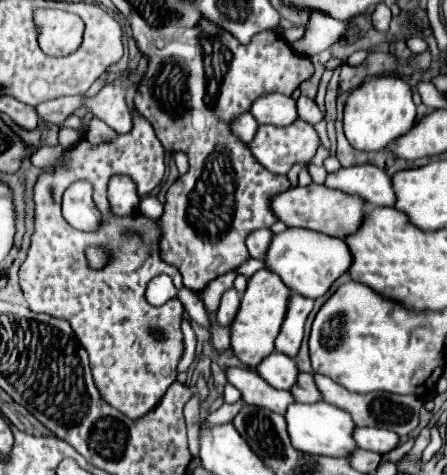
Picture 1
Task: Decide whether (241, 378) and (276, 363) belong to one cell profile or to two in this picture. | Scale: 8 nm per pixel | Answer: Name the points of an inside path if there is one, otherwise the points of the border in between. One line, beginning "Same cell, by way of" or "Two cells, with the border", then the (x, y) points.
Two cells, with the border (254, 369), (272, 387), (286, 391), (290, 390)

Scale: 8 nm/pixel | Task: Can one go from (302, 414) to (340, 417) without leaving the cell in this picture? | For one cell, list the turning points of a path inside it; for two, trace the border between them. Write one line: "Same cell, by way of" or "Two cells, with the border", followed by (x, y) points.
Same cell, by way of (321, 420)

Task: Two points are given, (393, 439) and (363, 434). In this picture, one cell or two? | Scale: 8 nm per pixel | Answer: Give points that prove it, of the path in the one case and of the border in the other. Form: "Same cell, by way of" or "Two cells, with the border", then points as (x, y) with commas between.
Same cell, by way of (378, 435)

